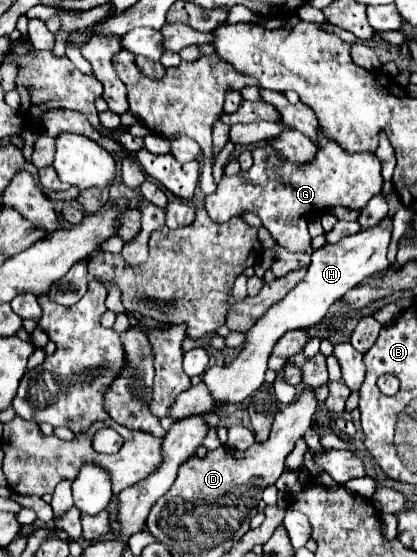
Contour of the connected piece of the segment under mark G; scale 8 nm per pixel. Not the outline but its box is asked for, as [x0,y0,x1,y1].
[205,139,383,253]

